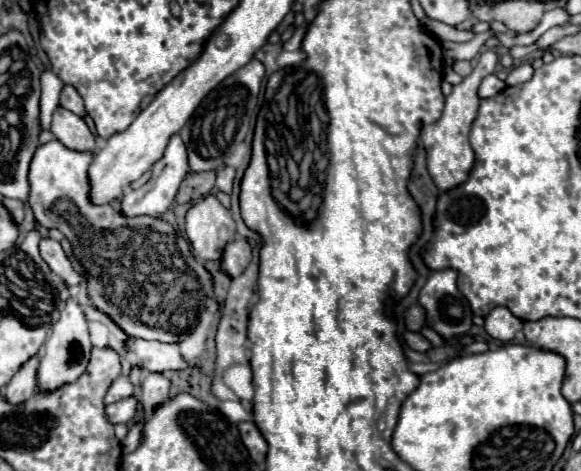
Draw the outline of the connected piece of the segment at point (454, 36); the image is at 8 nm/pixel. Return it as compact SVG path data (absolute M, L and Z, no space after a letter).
M424 17L420 21L438 41L470 41L474 35L470 31L464 31L464 29L458 29L458 27L452 27L452 25L446 25L442 21L434 21L430 17Z

